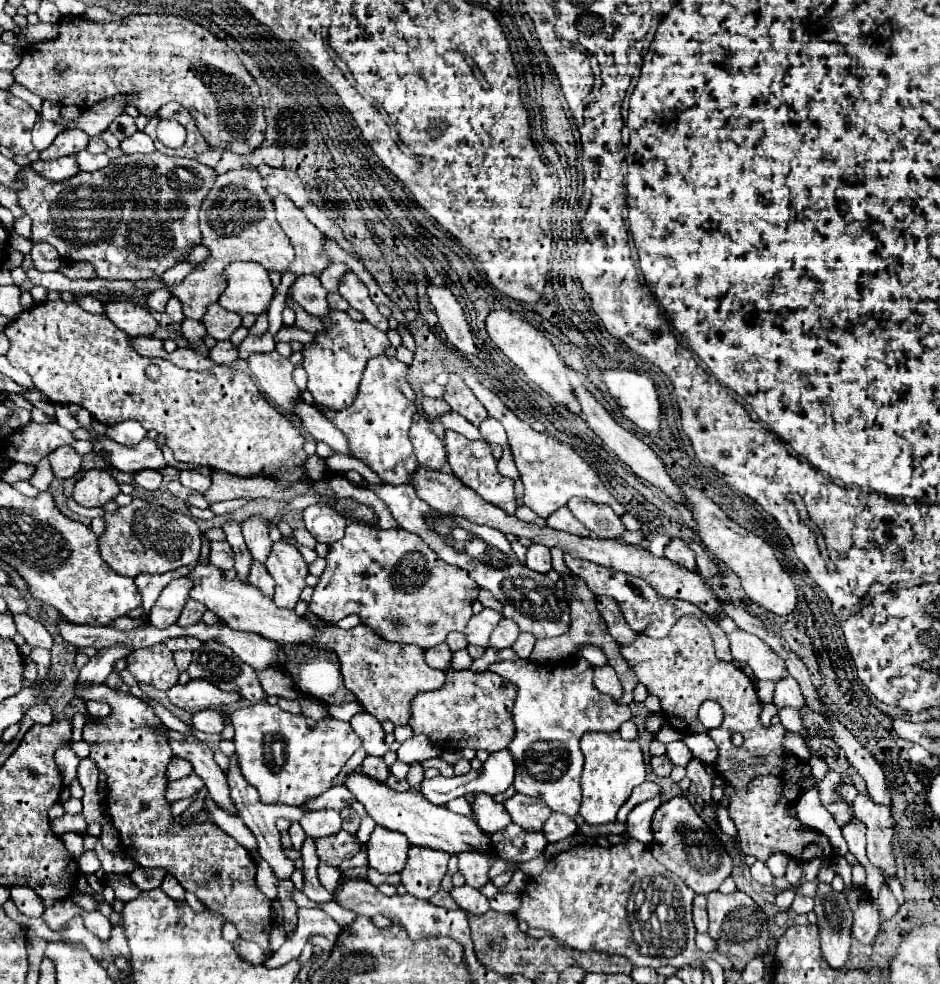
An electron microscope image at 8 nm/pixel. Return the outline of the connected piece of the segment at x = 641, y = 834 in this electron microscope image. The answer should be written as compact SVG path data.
M656 796L652 800L646 800L646 802L638 804L628 816L626 836L636 838L644 844L650 844L652 842L652 816L654 816L654 812L658 810L658 806L662 802L664 802L662 796Z

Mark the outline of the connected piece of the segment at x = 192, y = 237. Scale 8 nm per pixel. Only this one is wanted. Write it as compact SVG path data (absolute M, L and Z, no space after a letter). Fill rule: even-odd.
M152 152L134 156L122 154L112 158L112 164L102 170L78 172L64 182L50 182L38 176L30 166L22 170L20 178L26 182L26 188L18 192L18 200L32 218L34 242L52 244L68 262L90 262L104 280L138 280L164 274L174 264L184 262L186 254L200 244L198 210L216 180L216 172L198 160L170 158Z

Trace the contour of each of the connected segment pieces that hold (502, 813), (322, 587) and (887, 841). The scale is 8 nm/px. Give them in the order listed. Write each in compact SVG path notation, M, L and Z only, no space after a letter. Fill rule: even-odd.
M478 794L472 804L472 810L476 812L478 826L488 834L500 832L510 824L510 814L506 812L504 804L498 804L488 794Z
M348 524L346 534L334 544L328 544L326 562L326 570L314 586L312 602L308 604L318 618L336 624L350 614L358 614L360 620L374 632L382 634L384 640L418 644L424 650L442 644L452 630L462 632L466 628L472 616L472 602L480 592L466 570L446 564L426 546L426 542L422 542L422 538L406 530L374 530L368 524Z
M858 790L852 810L858 820L866 824L868 834L868 860L882 872L882 884L888 886L890 878L898 876L898 862L892 850L892 838L896 830L896 818L892 806L874 802L868 794Z

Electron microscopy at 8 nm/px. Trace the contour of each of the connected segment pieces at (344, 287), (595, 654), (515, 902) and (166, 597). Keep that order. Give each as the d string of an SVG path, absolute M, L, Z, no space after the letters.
M350 272L344 282L340 284L340 290L342 298L346 298L346 302L356 308L364 318L366 322L370 322L372 326L380 328L382 332L388 330L388 320L378 312L378 308L374 306L374 302L370 300L370 294L368 294L368 288L362 280L358 280L358 276L354 272Z
M584 644L584 646L580 646L580 648L576 650L576 656L578 656L578 658L586 658L586 662L590 662L592 666L602 666L602 664L608 662L608 660L606 660L606 654L604 654L598 646L594 646L594 644Z
M496 894L492 900L490 900L490 906L498 912L510 912L514 914L520 906L520 896L518 894Z
M178 578L174 582L170 582L160 598L156 600L156 604L150 610L150 626L156 628L166 628L170 624L174 624L178 620L178 614L182 612L182 606L188 600L188 592L190 586L194 582L190 582L190 578Z

